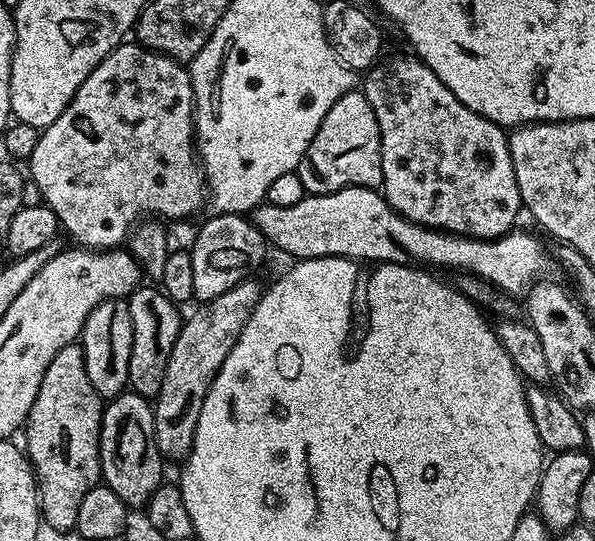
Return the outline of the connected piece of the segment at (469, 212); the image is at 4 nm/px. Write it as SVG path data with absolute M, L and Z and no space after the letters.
M411 54L406 55L374 63L362 77L364 80L361 80L363 96L369 102L369 106L373 106L373 114L377 114L377 126L381 138L381 166L383 167L381 192L387 198L387 205L397 214L404 216L406 220L412 220L422 228L436 228L438 232L452 232L454 236L472 236L474 240L495 240L498 236L512 231L516 227L515 219L523 208L523 199L517 190L517 174L513 174L513 158L509 154L507 145L508 133L489 118L469 110L469 106L461 103L453 94L453 90L449 90L449 86L445 86L445 82L441 82L441 78L437 78L437 74L433 74L433 70L429 70L429 66L422 60Z

